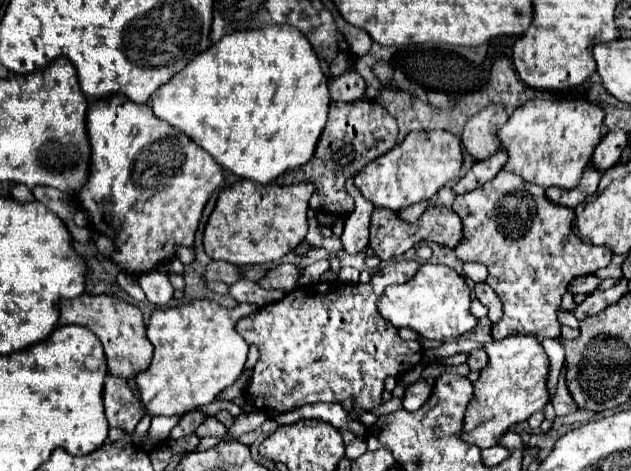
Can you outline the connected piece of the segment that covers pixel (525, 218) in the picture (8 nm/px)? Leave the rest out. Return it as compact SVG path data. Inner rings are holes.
M499 171L497 177L487 181L485 185L457 195L453 203L455 213L461 217L463 223L463 239L455 247L457 257L467 263L481 263L489 269L487 285L495 289L503 303L503 317L491 329L493 341L501 341L511 335L533 335L539 343L549 337L559 337L559 321L557 321L557 307L561 305L561 297L567 291L571 279L579 275L595 273L611 263L613 253L607 247L587 245L575 233L571 233L573 209L555 205L545 197L545 187L537 187L535 183L525 183L521 189L513 189L513 175L507 171Z

